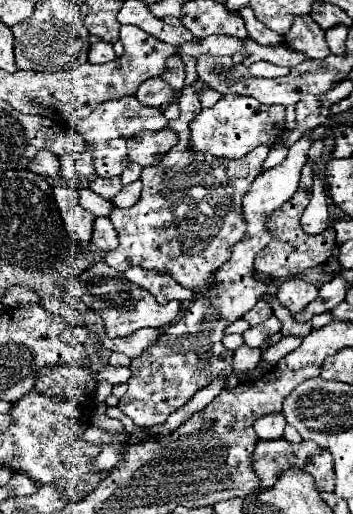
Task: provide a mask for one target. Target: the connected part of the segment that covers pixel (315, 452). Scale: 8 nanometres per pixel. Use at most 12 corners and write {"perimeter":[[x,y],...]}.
{"perimeter":[[260,441],[254,469],[270,489],[282,469],[308,471],[334,491],[332,455],[310,441]]}

